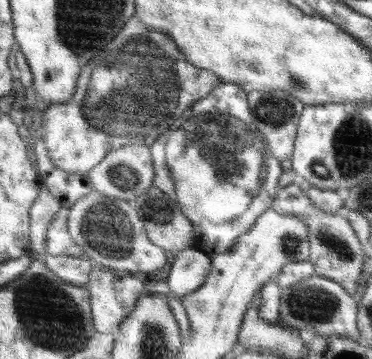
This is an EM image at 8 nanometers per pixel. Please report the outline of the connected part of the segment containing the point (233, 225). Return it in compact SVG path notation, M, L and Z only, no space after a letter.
M228 82L218 85L208 97L187 108L167 132L154 140L150 150L156 167L153 187L165 192L182 206L182 210L186 210L186 214L190 214L190 221L194 222L196 230L194 237L198 238L198 249L209 257L213 253L226 252L238 237L252 228L262 213L271 208L280 189L278 179L286 167L271 155L263 134L258 132L250 114L246 91L239 84Z

